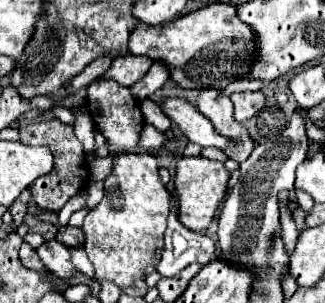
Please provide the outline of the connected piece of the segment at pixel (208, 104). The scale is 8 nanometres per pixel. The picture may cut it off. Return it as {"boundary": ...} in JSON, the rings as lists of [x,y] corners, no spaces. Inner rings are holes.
{"boundary":[[[201,89],[199,97],[197,97],[197,107],[207,119],[211,119],[213,127],[221,135],[229,135],[231,139],[243,143],[243,149],[227,149],[225,155],[239,163],[245,161],[249,157],[249,153],[253,151],[253,141],[249,139],[247,129],[233,119],[231,99],[217,89]]]}

